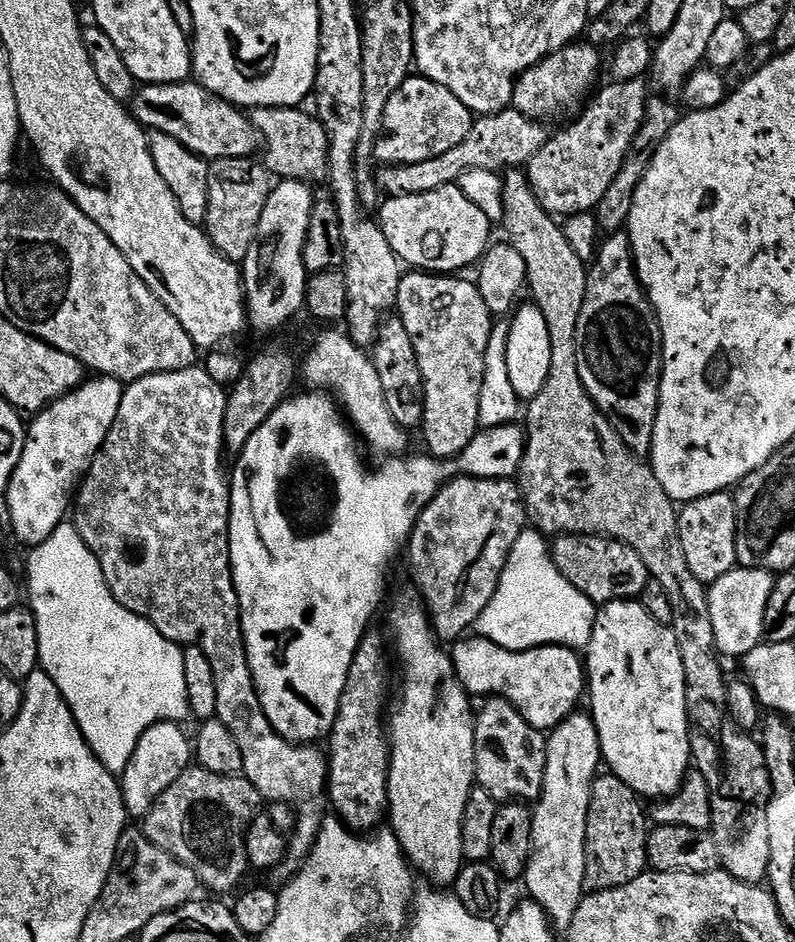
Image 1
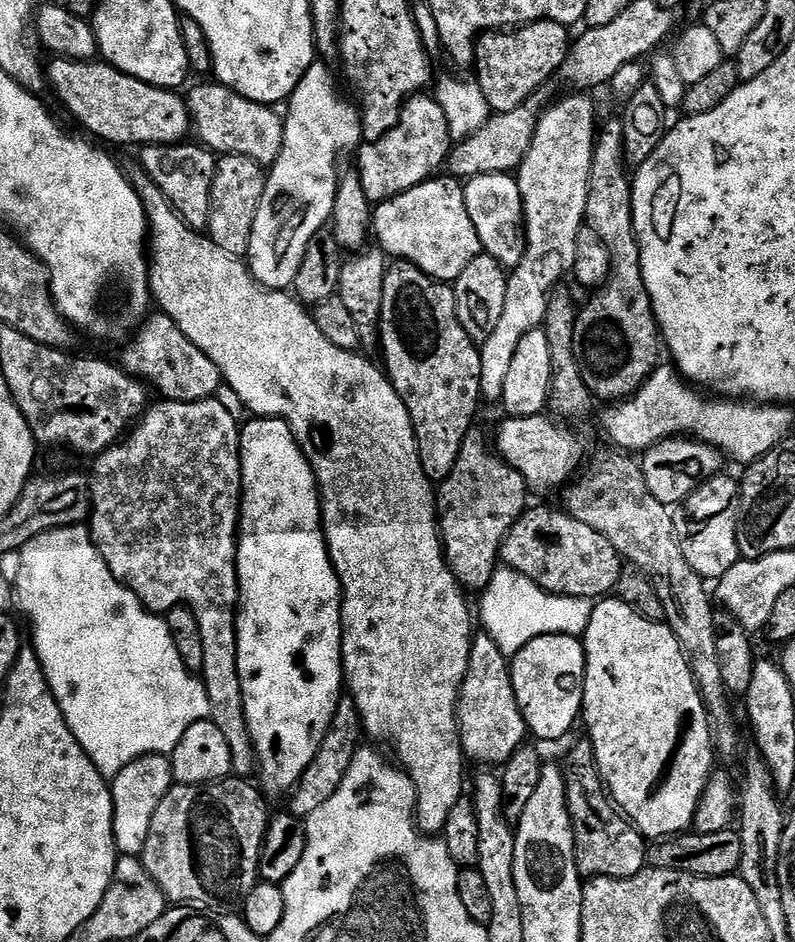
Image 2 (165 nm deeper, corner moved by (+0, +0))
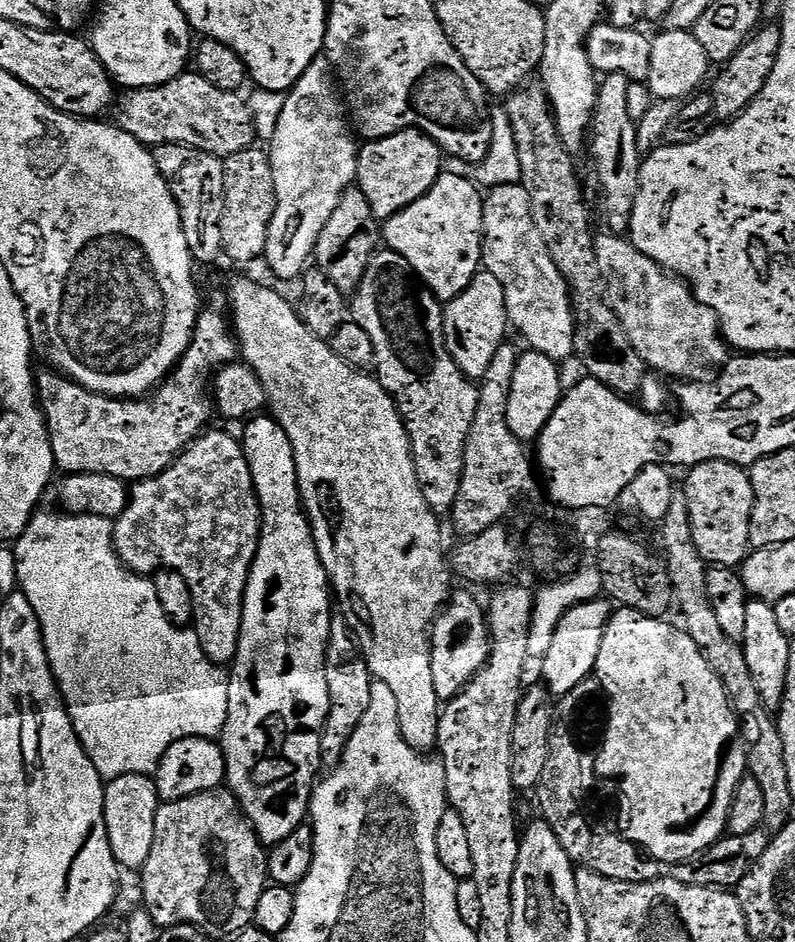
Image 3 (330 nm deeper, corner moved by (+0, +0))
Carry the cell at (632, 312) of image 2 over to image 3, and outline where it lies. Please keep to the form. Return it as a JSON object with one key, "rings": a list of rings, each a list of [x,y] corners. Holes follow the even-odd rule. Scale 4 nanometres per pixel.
{"rings":[[[617,72],[607,73],[599,81],[596,90],[596,109],[592,115],[592,127],[590,129],[592,164],[596,167],[596,180],[600,183],[601,194],[604,195],[604,220],[608,223],[607,231],[612,234],[624,234],[631,229],[634,202],[638,198],[638,190],[640,189],[642,149],[636,137],[637,121],[632,120],[626,110],[629,90],[630,82],[626,78],[626,74],[618,74]]]}

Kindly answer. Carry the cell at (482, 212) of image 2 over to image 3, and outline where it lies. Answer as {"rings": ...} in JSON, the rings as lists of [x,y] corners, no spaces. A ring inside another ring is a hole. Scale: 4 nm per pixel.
{"rings":[[[523,184],[498,185],[484,196],[484,255],[483,267],[498,282],[502,282],[502,290],[506,294],[506,310],[508,323],[524,335],[529,349],[541,352],[551,360],[564,362],[573,355],[574,334],[576,324],[572,318],[572,299],[568,296],[568,283],[562,278],[558,266],[554,266],[554,258],[550,258],[550,250],[546,242],[542,242],[542,234],[538,234],[538,226],[534,226],[534,214],[530,210],[530,198]]]}

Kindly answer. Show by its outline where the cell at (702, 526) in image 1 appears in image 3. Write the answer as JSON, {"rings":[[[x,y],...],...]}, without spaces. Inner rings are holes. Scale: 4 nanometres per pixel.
{"rings":[[[711,460],[710,462],[697,464],[695,468],[687,473],[687,476],[688,485],[682,489],[682,492],[688,501],[690,526],[692,527],[692,533],[694,534],[694,546],[698,546],[698,554],[702,557],[705,564],[717,568],[735,569],[737,566],[743,565],[744,561],[747,560],[750,555],[750,518],[752,517],[752,511],[754,510],[754,490],[752,489],[751,475],[749,475],[741,465],[731,464],[725,460]]]}

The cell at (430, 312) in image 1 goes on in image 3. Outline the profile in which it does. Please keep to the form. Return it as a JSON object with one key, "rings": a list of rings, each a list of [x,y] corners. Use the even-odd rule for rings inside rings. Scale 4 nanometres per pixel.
{"rings":[[[380,250],[366,266],[362,282],[356,287],[355,292],[351,293],[350,320],[351,323],[362,326],[370,342],[374,342],[376,355],[374,372],[383,388],[396,401],[396,408],[404,420],[422,498],[426,498],[433,512],[451,513],[458,498],[458,486],[462,486],[466,438],[470,434],[474,414],[478,410],[480,389],[464,375],[464,371],[448,353],[444,341],[444,309],[441,301],[420,283],[406,258],[391,250]]]}

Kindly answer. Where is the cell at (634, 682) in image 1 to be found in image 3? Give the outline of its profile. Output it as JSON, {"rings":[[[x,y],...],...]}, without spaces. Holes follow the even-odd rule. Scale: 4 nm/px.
{"rings":[[[621,607],[613,611],[608,618],[608,625],[605,627],[605,633],[602,634],[601,649],[598,650],[597,662],[594,676],[603,678],[605,690],[611,692],[612,698],[612,723],[611,731],[608,731],[607,747],[604,753],[595,753],[596,761],[595,775],[600,780],[613,776],[619,777],[623,781],[624,797],[626,803],[624,809],[626,813],[626,831],[628,836],[634,840],[640,840],[649,846],[656,856],[671,860],[673,864],[694,858],[702,854],[710,846],[714,846],[725,835],[728,827],[728,815],[730,809],[730,800],[726,795],[716,792],[716,787],[720,784],[720,763],[724,760],[724,751],[728,748],[728,743],[738,736],[738,717],[732,710],[732,704],[728,701],[726,690],[714,670],[702,658],[702,650],[694,646],[694,638],[690,638],[683,627],[667,624],[669,621],[664,618],[647,616],[641,612],[635,612],[632,608]]]}

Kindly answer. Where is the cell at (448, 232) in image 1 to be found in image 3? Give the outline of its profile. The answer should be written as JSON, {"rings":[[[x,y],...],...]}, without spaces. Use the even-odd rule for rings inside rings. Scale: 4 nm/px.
{"rings":[[[445,171],[434,186],[418,202],[403,208],[389,220],[383,221],[382,240],[391,251],[398,253],[412,267],[421,284],[432,291],[441,302],[447,302],[462,294],[476,273],[481,271],[484,255],[484,196],[481,189],[466,175]]]}

